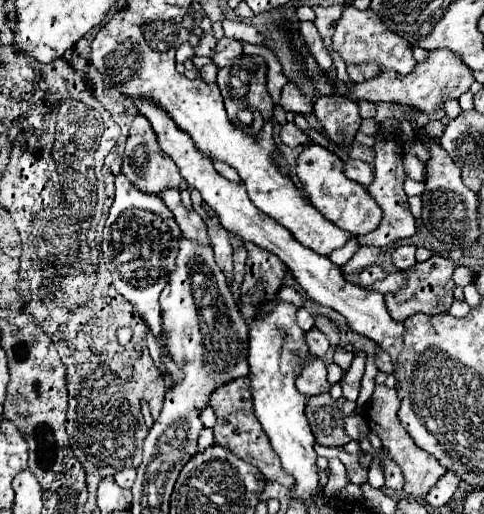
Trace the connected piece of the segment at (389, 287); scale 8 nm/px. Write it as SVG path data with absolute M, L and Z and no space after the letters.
M396 271L392 275L388 275L384 281L374 283L370 289L386 293L386 291L398 291L398 287L402 287L402 283L406 283L406 271Z

